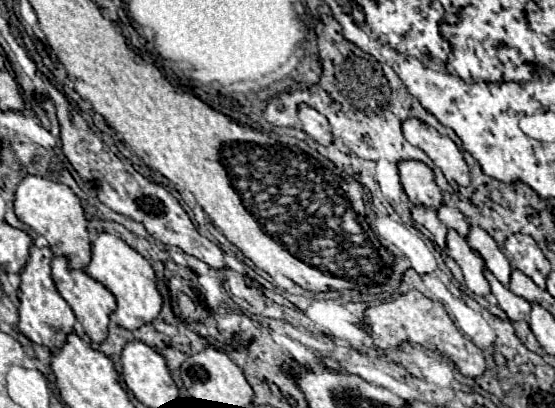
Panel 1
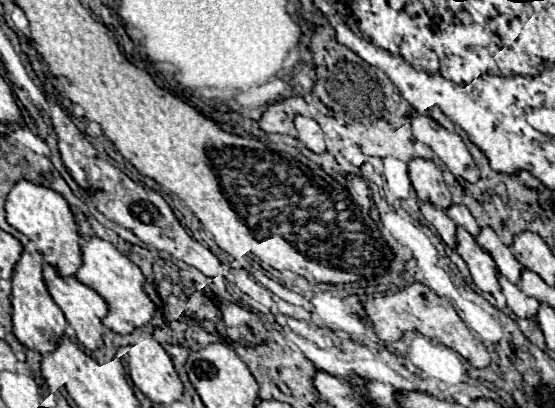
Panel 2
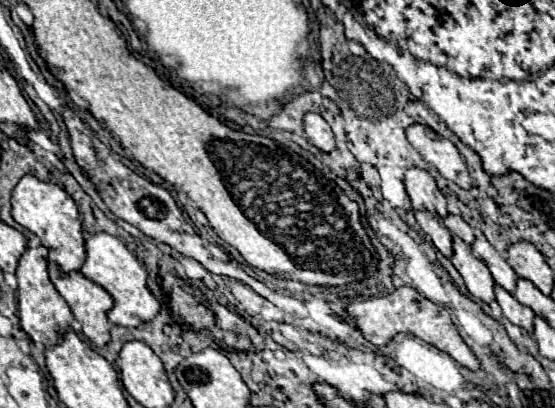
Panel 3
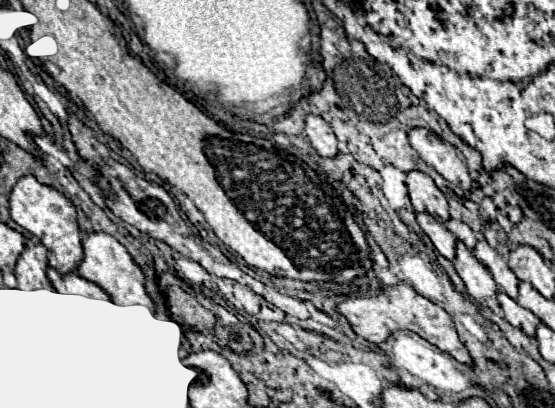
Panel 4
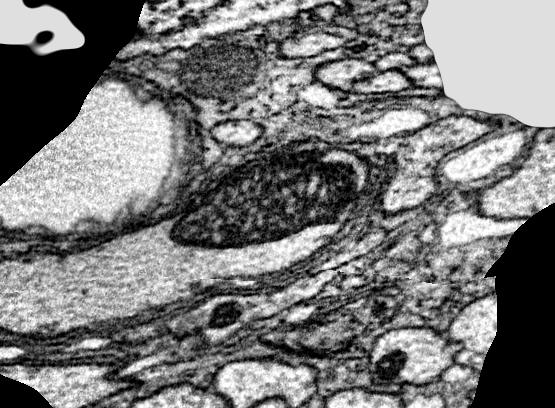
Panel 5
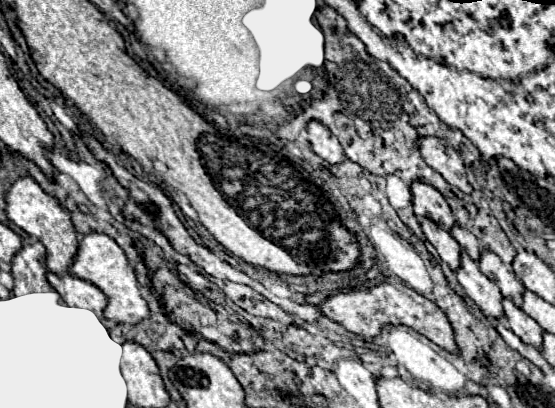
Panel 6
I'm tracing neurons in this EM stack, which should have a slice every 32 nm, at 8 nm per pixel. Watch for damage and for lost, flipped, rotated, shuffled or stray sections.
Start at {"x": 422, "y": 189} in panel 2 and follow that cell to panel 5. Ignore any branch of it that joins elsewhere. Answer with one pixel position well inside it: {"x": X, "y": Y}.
{"x": 342, "y": 74}

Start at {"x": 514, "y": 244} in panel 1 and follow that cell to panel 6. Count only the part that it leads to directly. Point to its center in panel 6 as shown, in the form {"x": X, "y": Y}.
{"x": 540, "y": 279}

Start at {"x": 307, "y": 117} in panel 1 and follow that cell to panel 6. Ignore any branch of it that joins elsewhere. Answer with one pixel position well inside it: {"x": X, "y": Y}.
{"x": 324, "y": 145}

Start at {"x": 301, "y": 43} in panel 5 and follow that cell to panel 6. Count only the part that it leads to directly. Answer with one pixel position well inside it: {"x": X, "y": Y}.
{"x": 435, "y": 152}

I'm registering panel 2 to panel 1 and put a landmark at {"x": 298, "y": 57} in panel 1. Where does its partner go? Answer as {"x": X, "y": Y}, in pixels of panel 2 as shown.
{"x": 291, "y": 62}

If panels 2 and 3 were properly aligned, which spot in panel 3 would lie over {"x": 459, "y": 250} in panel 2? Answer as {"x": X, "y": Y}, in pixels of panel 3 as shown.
{"x": 452, "y": 255}

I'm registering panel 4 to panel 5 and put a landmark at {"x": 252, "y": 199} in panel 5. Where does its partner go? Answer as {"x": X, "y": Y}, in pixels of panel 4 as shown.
{"x": 273, "y": 186}

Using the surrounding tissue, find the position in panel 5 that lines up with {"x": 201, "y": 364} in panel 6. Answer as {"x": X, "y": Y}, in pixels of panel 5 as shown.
{"x": 383, "y": 352}

